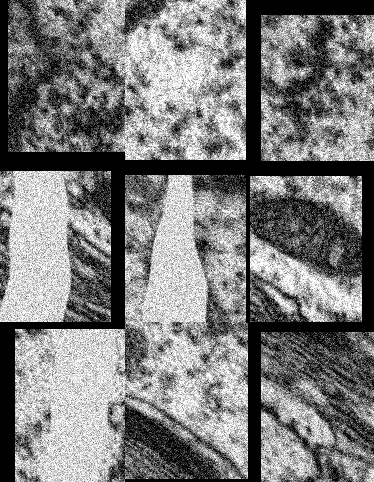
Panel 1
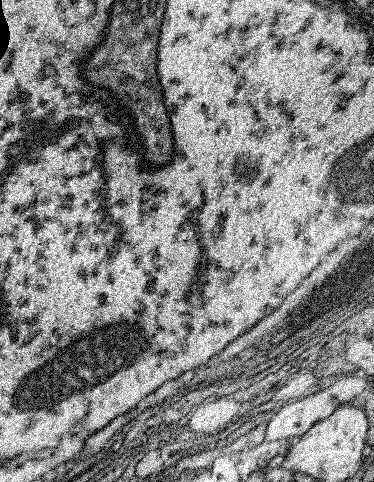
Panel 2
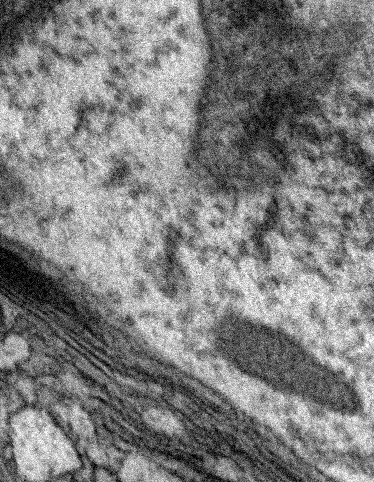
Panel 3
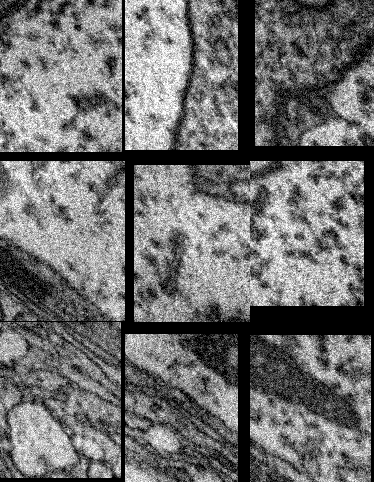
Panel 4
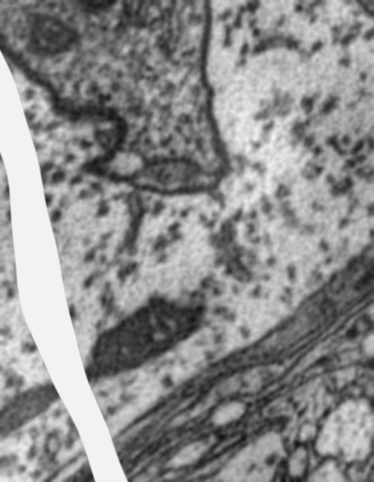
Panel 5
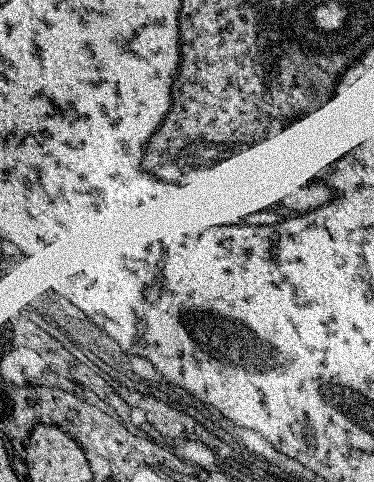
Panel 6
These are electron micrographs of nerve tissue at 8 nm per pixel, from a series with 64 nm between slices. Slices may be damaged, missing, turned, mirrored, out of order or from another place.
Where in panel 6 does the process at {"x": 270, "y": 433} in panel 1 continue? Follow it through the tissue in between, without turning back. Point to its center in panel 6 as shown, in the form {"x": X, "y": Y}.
{"x": 55, "y": 460}

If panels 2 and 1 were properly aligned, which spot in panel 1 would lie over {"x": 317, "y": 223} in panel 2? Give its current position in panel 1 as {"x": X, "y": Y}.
{"x": 149, "y": 380}

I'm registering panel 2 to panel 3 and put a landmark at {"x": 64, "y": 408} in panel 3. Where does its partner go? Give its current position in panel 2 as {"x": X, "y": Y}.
{"x": 305, "y": 408}

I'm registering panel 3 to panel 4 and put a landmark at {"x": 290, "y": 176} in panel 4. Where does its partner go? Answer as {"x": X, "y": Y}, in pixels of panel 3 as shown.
{"x": 300, "y": 192}

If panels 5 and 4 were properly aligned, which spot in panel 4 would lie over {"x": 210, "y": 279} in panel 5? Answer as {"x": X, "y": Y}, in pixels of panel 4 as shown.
{"x": 190, "y": 290}

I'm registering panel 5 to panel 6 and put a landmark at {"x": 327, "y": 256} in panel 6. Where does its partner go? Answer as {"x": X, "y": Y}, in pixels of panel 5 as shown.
{"x": 80, "y": 230}

